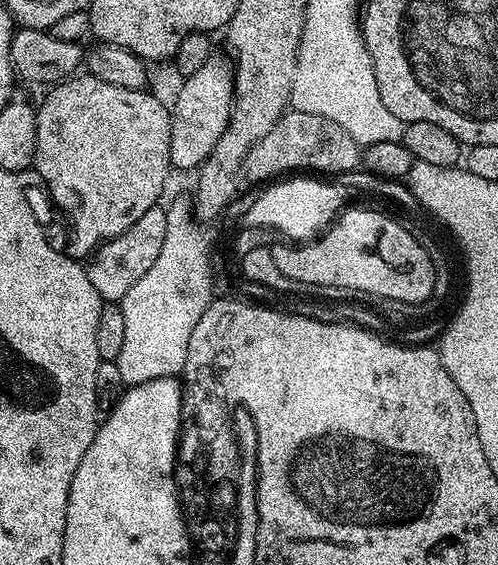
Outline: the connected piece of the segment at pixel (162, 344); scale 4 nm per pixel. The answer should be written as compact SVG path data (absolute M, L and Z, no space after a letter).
M177 199L168 204L165 216L167 237L163 237L159 258L119 300L125 340L115 362L126 385L180 376L180 371L186 370L191 333L215 298L209 243L201 232L202 224L195 221L190 200Z

